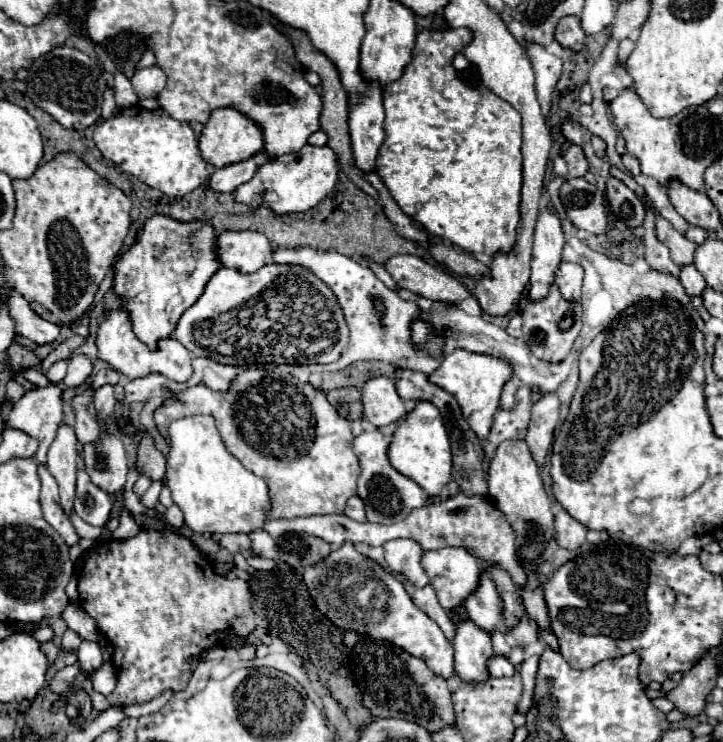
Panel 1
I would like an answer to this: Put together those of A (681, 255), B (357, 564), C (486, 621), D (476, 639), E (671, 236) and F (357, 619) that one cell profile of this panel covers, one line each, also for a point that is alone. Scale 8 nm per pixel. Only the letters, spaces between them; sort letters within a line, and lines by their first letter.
A E
B F
C
D

